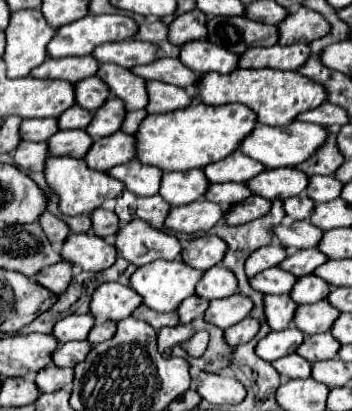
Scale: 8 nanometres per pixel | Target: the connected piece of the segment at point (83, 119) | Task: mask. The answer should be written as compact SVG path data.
M73 105L57 121L59 121L59 129L87 129L87 125L91 123L91 117L93 117L91 111L79 105Z

